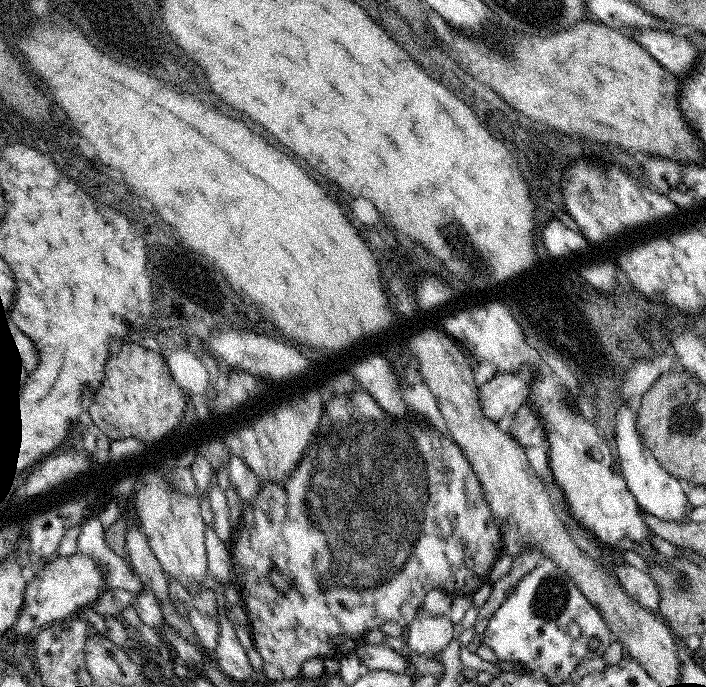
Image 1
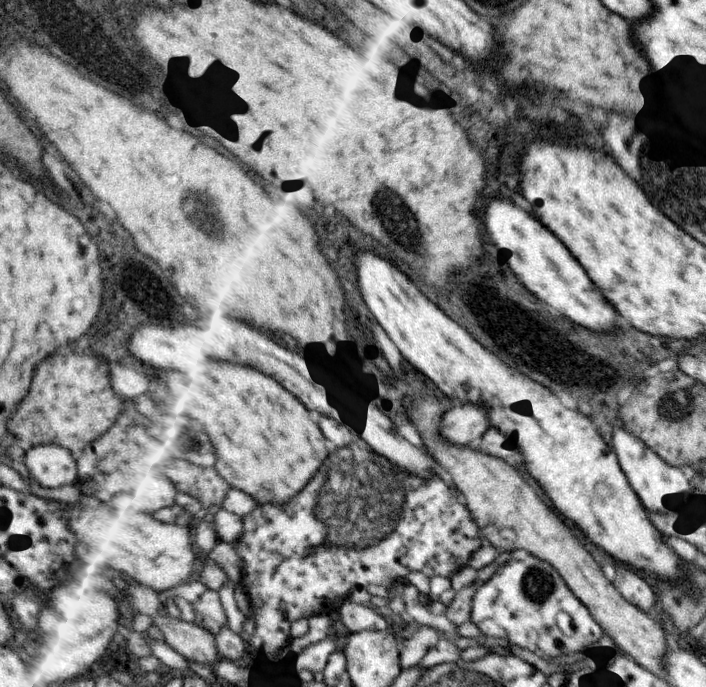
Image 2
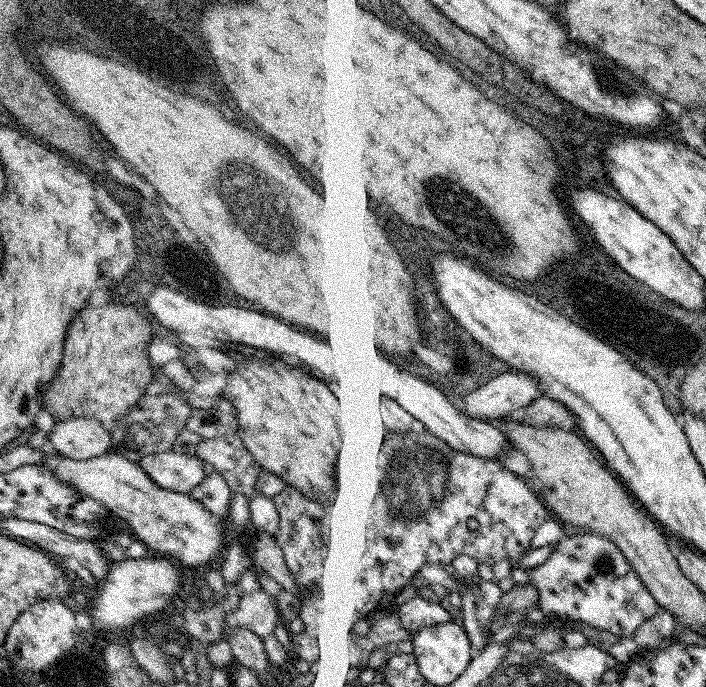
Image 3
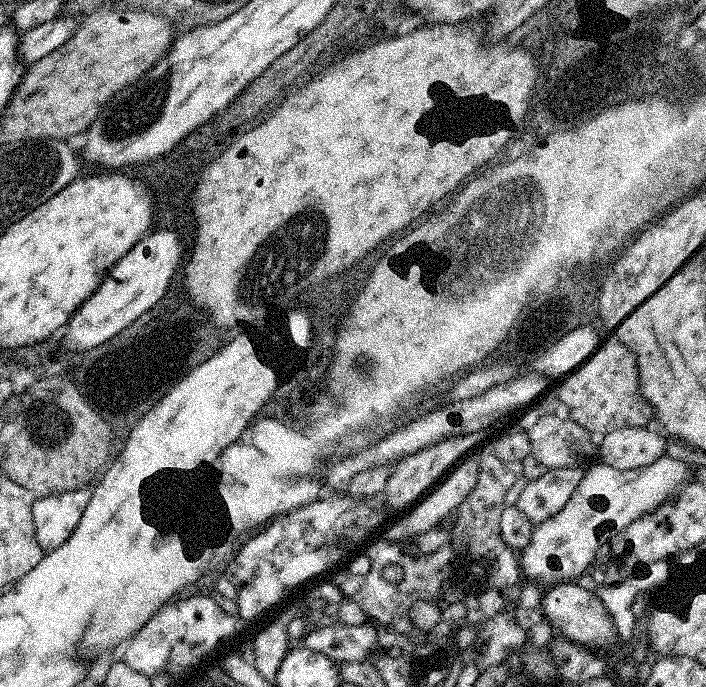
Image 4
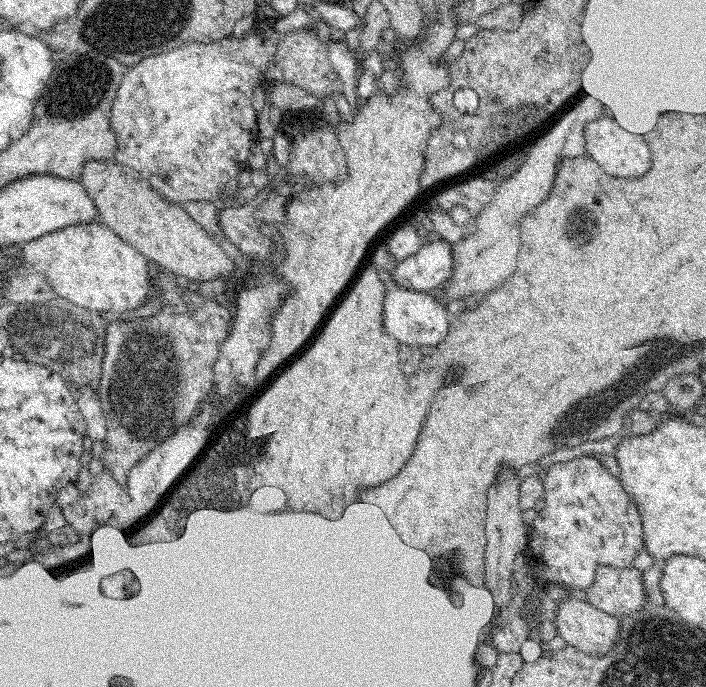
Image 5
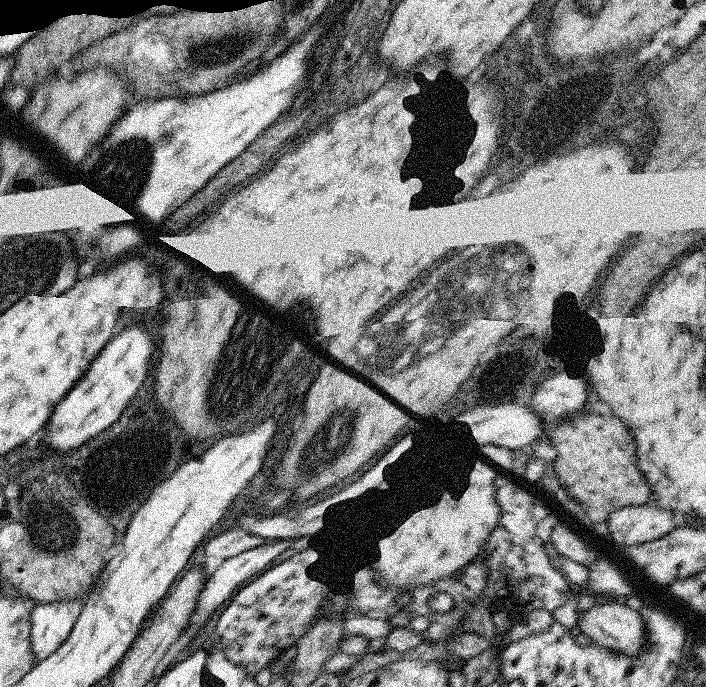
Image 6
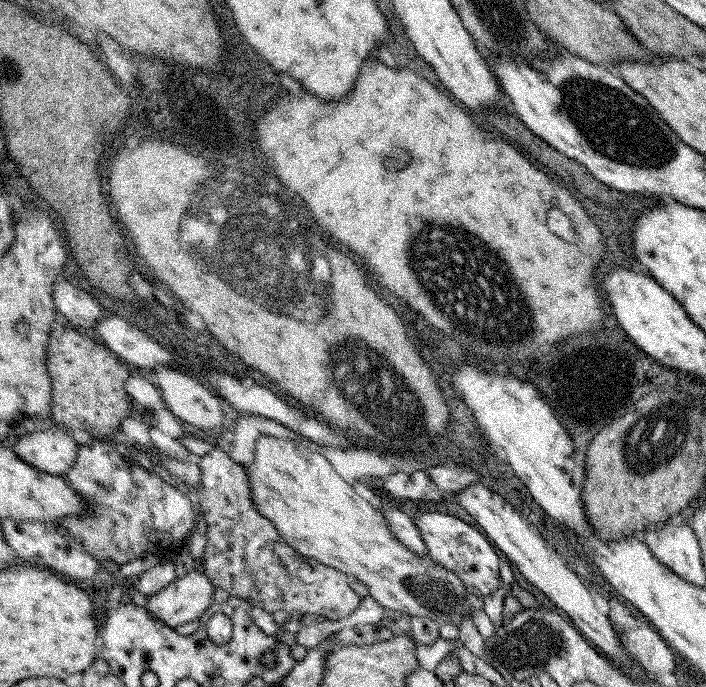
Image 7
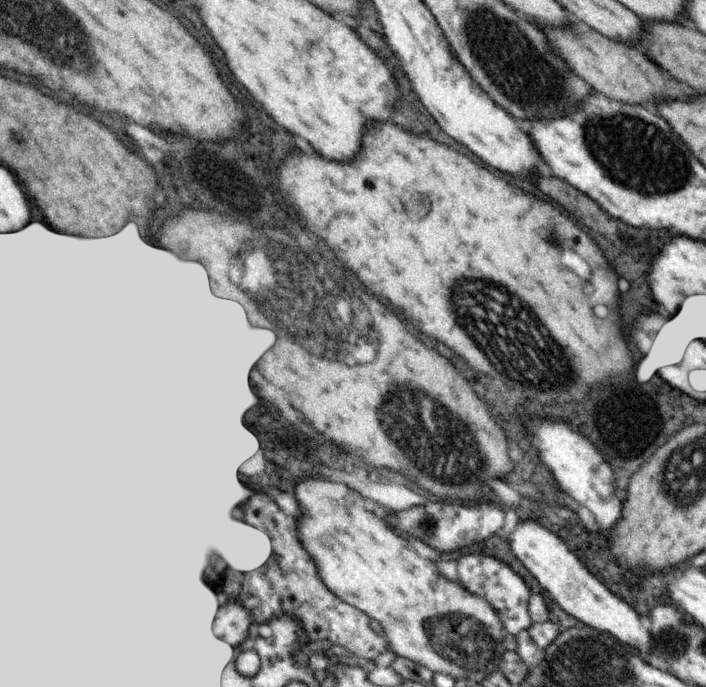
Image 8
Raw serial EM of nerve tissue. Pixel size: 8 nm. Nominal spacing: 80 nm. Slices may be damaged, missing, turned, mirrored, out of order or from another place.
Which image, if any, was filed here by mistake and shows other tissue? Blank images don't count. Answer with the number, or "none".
5

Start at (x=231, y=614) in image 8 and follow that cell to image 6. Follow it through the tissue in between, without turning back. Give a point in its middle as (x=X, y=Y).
(x=612, y=627)

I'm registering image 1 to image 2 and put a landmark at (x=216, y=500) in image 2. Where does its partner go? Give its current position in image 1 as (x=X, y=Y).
(x=224, y=473)

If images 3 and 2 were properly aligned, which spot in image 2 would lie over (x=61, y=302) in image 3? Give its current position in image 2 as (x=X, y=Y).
(x=36, y=352)

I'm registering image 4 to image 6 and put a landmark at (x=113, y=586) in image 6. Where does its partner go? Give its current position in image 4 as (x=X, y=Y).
(x=115, y=497)

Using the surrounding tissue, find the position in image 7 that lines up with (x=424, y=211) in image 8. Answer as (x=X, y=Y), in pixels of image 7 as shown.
(x=409, y=163)

